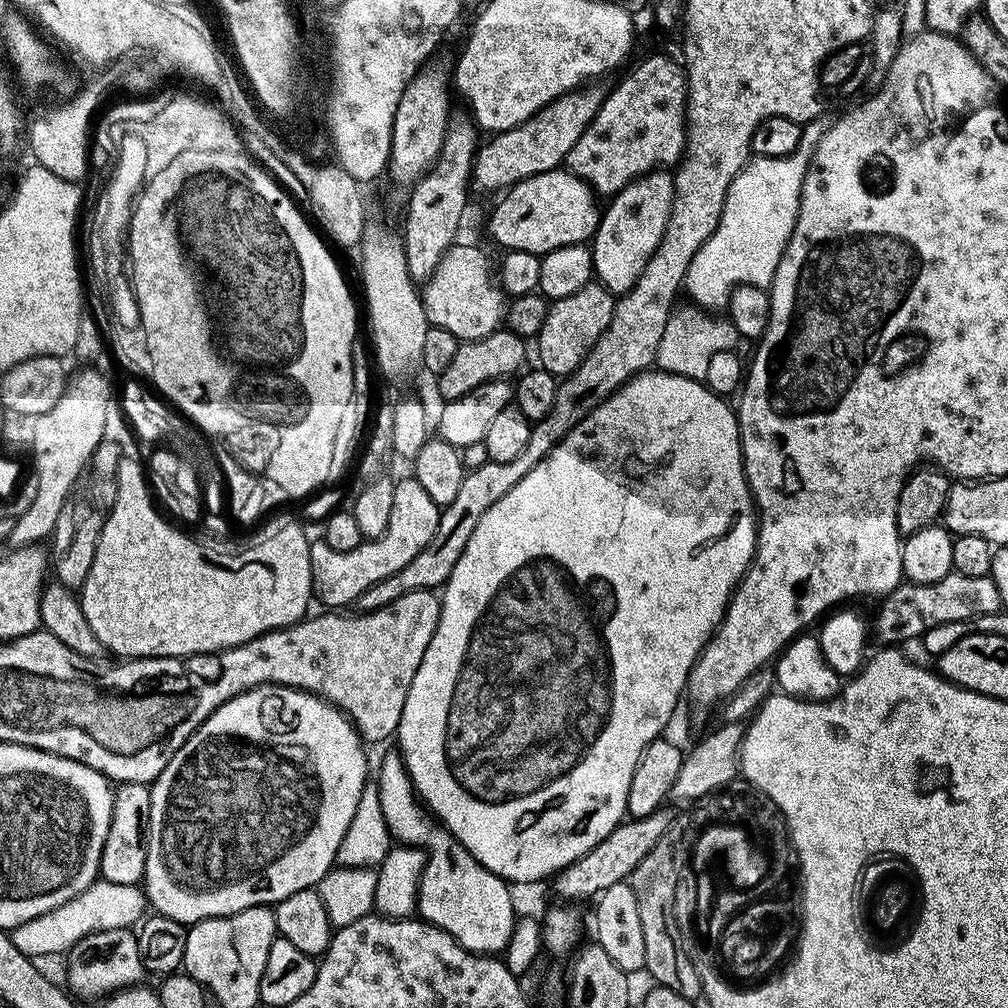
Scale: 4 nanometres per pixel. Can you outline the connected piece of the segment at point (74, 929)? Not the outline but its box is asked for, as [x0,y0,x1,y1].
[10,878,146,958]

